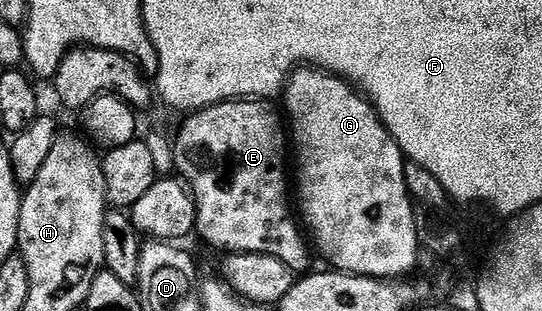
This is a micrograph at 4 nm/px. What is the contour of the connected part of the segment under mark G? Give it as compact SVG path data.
M319 68L291 71L282 91L283 98L283 113L294 147L294 166L296 162L294 198L298 203L299 217L315 249L316 246L320 249L321 256L332 265L329 267L333 271L342 274L381 280L400 280L411 275L408 273L415 268L422 247L416 235L417 211L404 179L406 159L400 145L388 135L371 102L351 82Z

